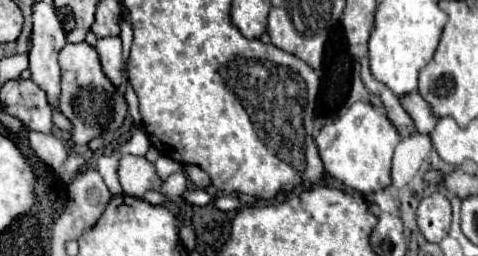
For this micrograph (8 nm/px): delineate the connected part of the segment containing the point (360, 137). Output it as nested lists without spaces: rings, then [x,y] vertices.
[[[356,102],[342,118],[338,118],[338,122],[324,126],[316,138],[324,170],[332,174],[336,180],[340,180],[344,186],[362,194],[378,192],[390,186],[392,154],[398,142],[398,128],[390,122],[386,114],[380,114],[368,102]]]

